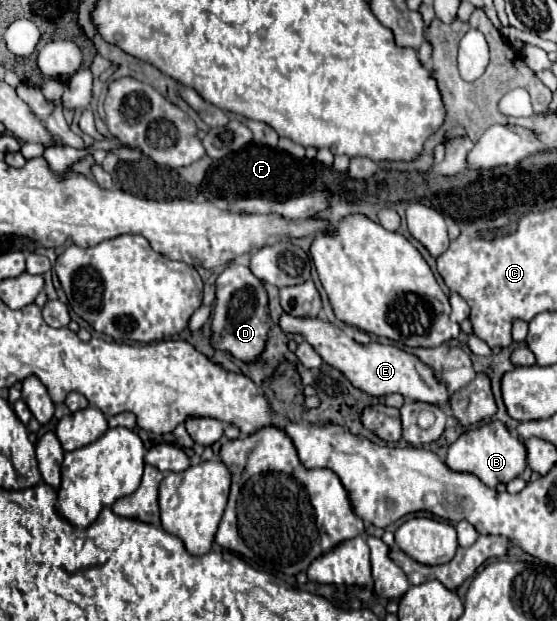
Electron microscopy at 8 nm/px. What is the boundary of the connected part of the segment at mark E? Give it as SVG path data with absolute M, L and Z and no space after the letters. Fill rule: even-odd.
M283 312L277 324L285 334L301 334L305 342L309 342L317 350L317 354L323 358L325 364L341 370L355 388L371 396L399 392L405 396L405 400L419 400L419 402L431 402L431 404L441 404L449 398L447 386L433 376L433 370L425 366L417 356L407 354L397 346L385 346L379 342L359 344L335 324L323 322L319 318L293 318L291 314Z

